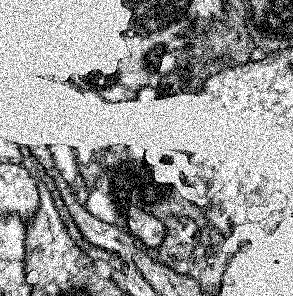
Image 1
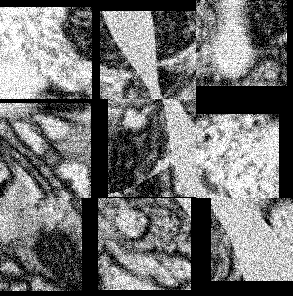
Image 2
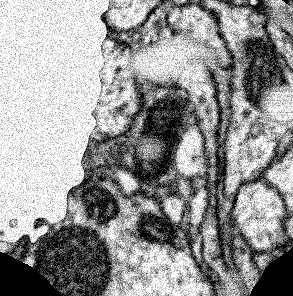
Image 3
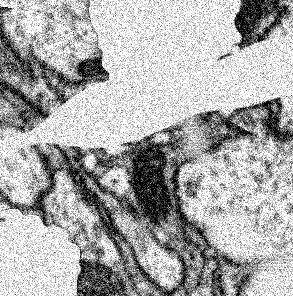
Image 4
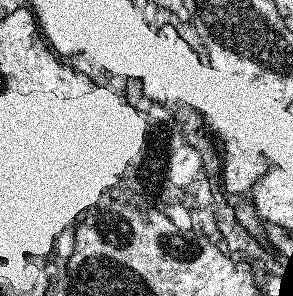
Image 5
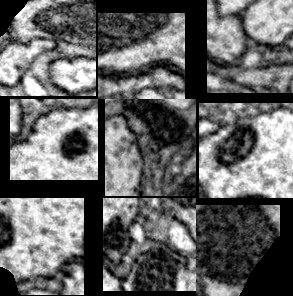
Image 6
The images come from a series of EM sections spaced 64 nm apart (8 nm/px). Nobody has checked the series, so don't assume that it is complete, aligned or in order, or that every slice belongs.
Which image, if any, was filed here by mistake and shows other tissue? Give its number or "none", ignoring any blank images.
none

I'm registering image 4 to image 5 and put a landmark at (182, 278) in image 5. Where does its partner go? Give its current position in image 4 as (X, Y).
(91, 47)

